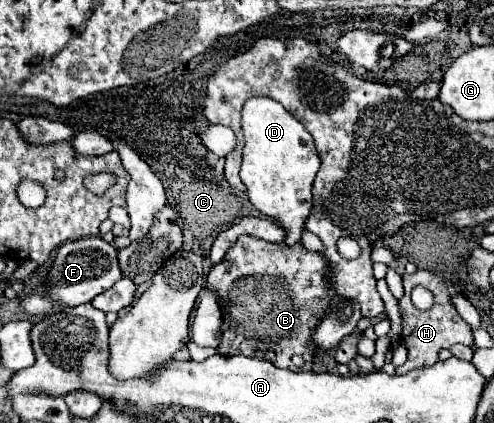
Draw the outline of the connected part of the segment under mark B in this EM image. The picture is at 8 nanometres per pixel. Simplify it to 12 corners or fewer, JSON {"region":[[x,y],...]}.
{"region":[[240,236],[206,288],[222,356],[300,370],[332,304],[302,244]]}

